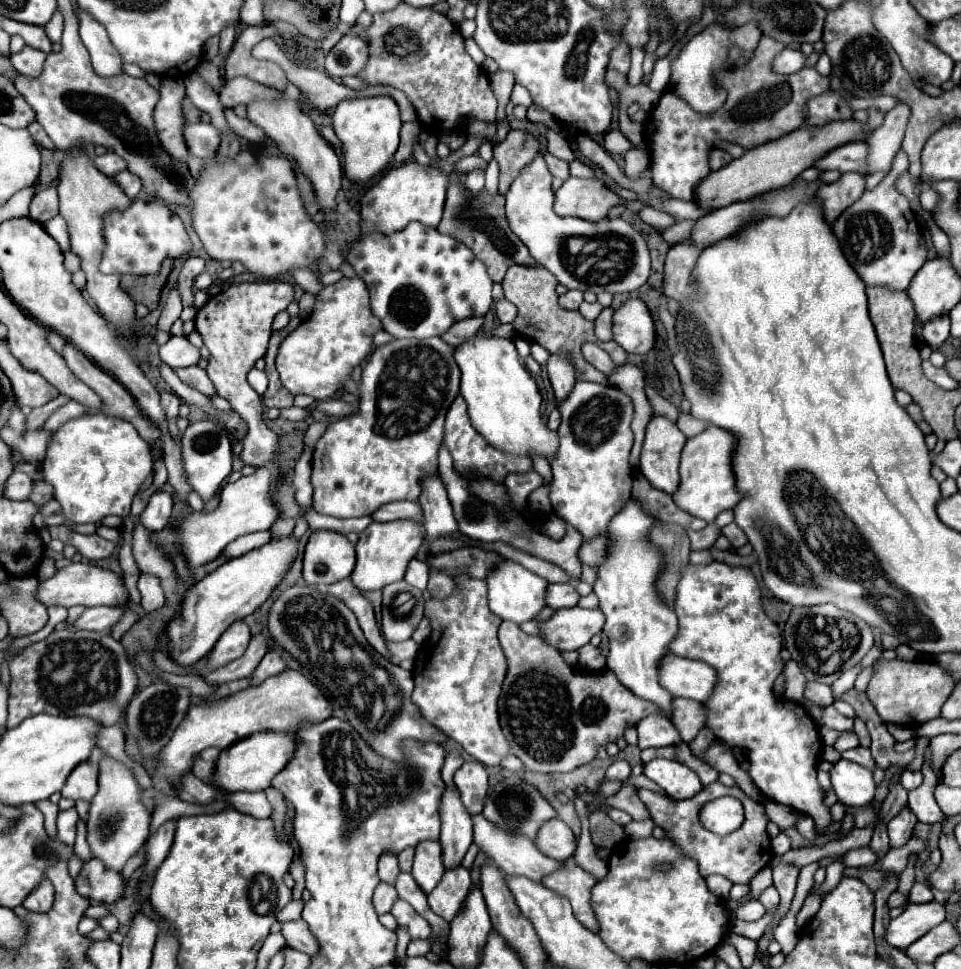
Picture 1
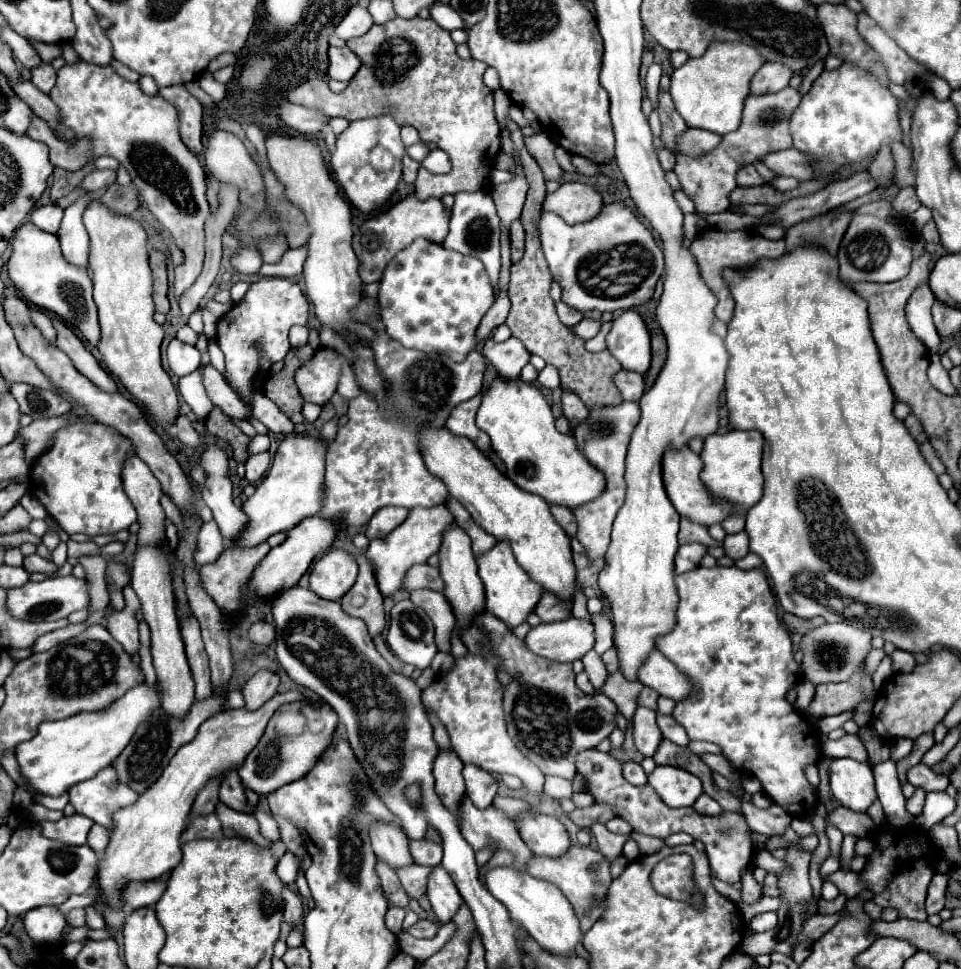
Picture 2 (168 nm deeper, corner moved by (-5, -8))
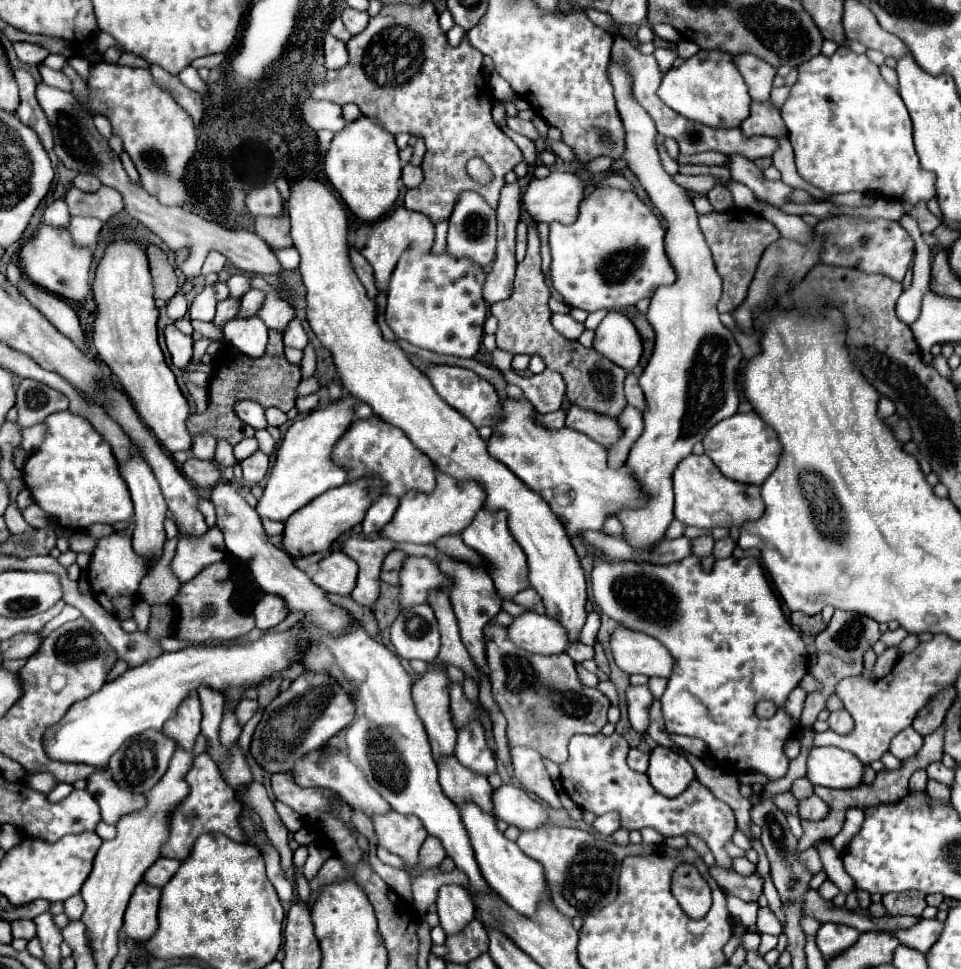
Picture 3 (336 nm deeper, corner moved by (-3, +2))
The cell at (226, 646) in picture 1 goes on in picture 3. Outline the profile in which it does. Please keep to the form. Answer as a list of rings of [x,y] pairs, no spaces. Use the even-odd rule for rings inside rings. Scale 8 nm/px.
[[[266,593],[254,607],[254,617],[256,617],[256,627],[262,631],[268,631],[282,623],[286,615],[290,613],[286,601],[282,597]]]

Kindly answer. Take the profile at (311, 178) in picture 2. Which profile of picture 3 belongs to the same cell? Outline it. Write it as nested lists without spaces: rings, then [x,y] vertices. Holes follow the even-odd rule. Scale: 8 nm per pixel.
[[[314,179],[292,183],[290,189],[288,215],[292,221],[294,247],[302,257],[302,281],[308,289],[308,323],[318,341],[332,353],[342,387],[362,403],[368,403],[382,421],[402,429],[440,471],[458,481],[474,479],[482,483],[488,495],[484,503],[486,509],[508,511],[510,533],[528,557],[530,587],[542,597],[546,615],[566,627],[570,643],[578,643],[578,635],[588,615],[586,577],[562,523],[554,517],[550,507],[546,507],[546,501],[540,495],[526,489],[508,467],[490,457],[478,429],[436,395],[430,379],[412,365],[402,347],[396,341],[386,341],[382,337],[376,323],[376,303],[366,295],[366,289],[350,265],[346,215],[336,195]]]

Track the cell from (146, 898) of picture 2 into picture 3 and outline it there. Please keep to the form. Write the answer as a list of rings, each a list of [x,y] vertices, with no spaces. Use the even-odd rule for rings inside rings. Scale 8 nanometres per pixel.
[[[160,857],[160,859],[146,871],[144,881],[150,883],[150,885],[154,885],[154,887],[164,887],[164,885],[170,881],[170,877],[180,869],[180,865],[182,865],[182,861],[174,861],[174,859],[164,859],[164,857]]]

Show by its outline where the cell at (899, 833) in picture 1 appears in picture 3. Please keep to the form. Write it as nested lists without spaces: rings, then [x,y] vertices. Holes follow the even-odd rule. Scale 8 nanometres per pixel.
[[[918,769],[912,777],[910,777],[910,789],[912,791],[924,791],[926,789],[926,781],[928,781],[928,775],[924,769]]]

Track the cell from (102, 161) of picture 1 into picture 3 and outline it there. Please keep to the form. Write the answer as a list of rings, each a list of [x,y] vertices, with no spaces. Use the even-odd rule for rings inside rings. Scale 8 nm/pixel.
[[[80,173],[76,179],[74,179],[74,185],[82,191],[98,191],[98,187],[102,187],[102,183],[98,183],[98,179],[90,173]]]

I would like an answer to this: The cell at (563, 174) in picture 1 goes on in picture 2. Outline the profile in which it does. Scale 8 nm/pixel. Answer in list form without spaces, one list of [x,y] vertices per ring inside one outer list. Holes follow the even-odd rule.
[[[542,133],[526,137],[524,143],[528,145],[528,151],[536,157],[546,181],[562,181],[564,169],[558,165],[556,157],[554,157],[554,149],[558,145],[548,135],[542,135]]]

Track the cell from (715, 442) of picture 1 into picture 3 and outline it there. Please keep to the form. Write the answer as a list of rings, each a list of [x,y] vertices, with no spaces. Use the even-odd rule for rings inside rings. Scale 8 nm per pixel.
[[[756,411],[736,413],[730,419],[722,419],[706,433],[702,443],[704,453],[714,461],[722,475],[740,483],[762,485],[764,479],[776,469],[778,459],[782,455],[782,445],[778,443],[776,431],[766,425]]]

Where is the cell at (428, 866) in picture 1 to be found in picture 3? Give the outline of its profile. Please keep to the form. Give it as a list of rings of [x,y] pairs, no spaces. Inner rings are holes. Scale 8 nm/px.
[[[458,885],[442,887],[436,907],[440,915],[440,925],[446,935],[458,935],[474,919],[476,913],[468,891]]]

